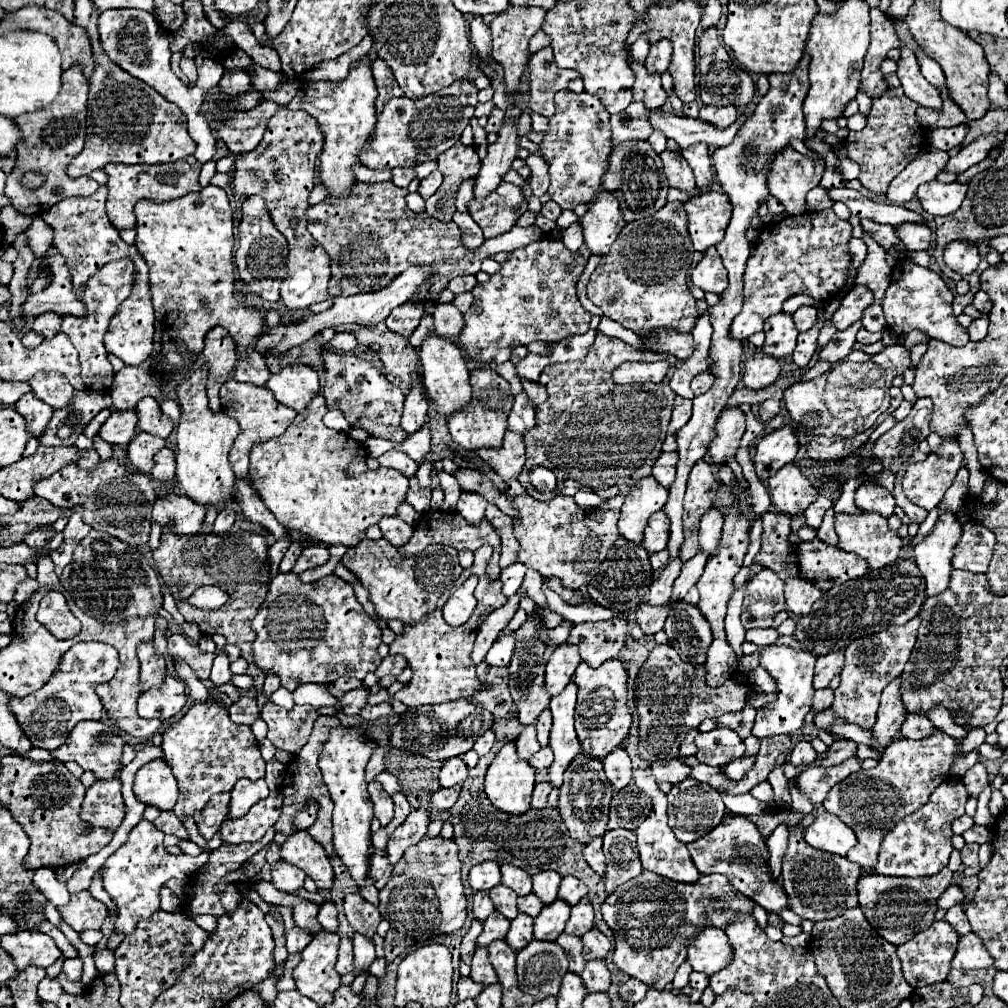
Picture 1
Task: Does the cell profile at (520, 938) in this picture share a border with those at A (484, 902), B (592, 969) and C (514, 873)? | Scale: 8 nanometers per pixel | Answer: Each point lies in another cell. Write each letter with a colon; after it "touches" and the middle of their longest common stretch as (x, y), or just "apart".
A: apart
B: apart
C: apart

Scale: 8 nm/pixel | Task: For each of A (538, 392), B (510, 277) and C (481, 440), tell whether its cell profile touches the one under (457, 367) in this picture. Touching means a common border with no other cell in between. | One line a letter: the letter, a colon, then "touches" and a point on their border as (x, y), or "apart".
A: apart
B: touches (463, 352)
C: touches (470, 397)

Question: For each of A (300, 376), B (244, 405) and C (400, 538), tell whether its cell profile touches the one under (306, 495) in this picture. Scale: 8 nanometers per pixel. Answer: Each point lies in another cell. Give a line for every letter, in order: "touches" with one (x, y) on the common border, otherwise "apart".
A: touches (308, 403)
B: touches (264, 441)
C: touches (385, 516)

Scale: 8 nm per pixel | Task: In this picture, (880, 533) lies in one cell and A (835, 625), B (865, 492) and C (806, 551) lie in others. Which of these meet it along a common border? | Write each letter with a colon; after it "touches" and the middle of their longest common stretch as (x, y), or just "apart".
A: touches (885, 566)
B: touches (873, 510)
C: touches (854, 553)

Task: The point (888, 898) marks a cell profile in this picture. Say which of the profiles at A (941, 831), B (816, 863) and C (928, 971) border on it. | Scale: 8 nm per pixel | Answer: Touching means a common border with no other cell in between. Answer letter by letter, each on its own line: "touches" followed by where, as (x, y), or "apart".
A: touches (907, 876)
B: touches (856, 889)
C: touches (915, 934)

